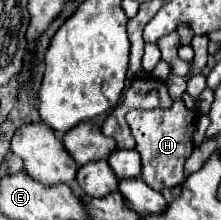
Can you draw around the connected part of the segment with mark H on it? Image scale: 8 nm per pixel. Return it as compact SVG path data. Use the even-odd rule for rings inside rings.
M177 100L169 110L133 110L127 116L133 138L137 140L137 152L141 154L143 172L141 180L157 192L169 192L183 182L183 164L193 152L193 132L197 128L197 114L187 110L183 100Z

